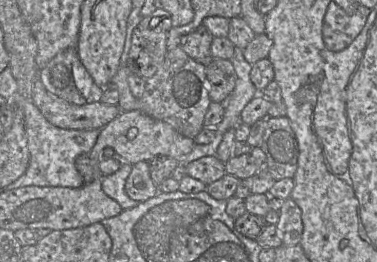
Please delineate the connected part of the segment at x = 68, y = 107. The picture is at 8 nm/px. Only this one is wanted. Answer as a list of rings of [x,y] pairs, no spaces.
[[[39,78],[33,84],[32,101],[51,124],[63,129],[102,129],[121,112],[128,112],[102,101],[84,105],[70,103],[47,91]]]

